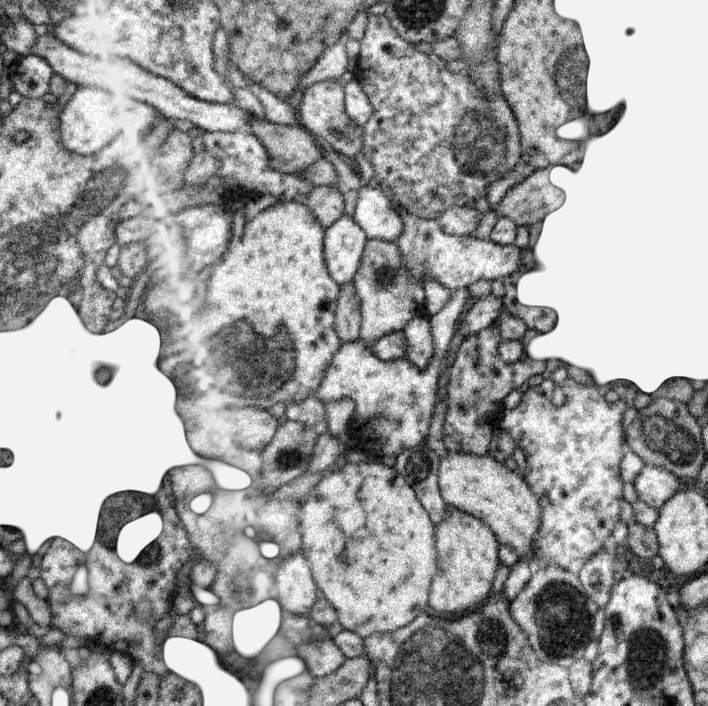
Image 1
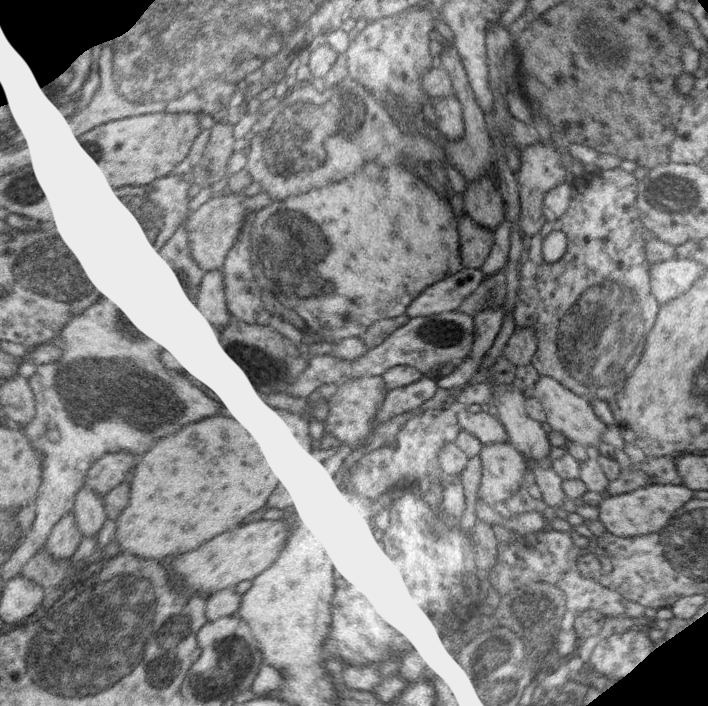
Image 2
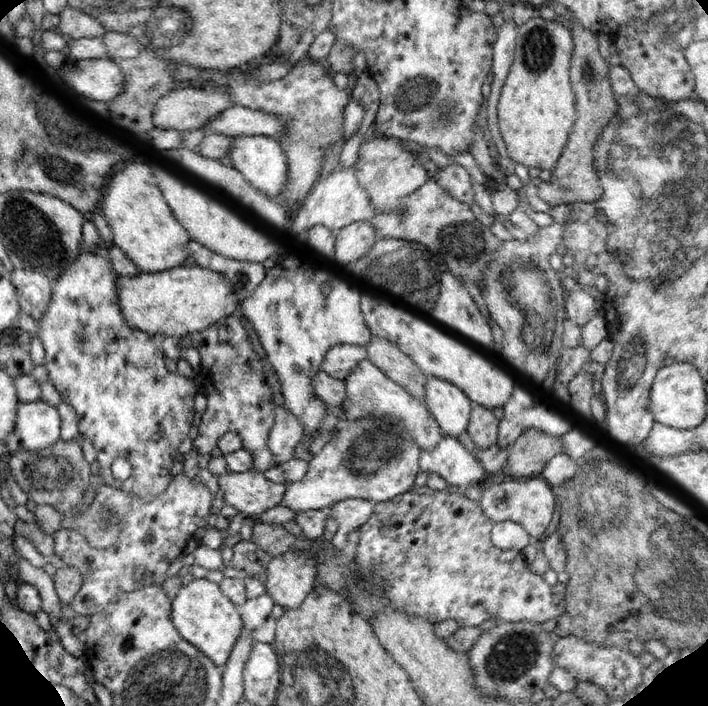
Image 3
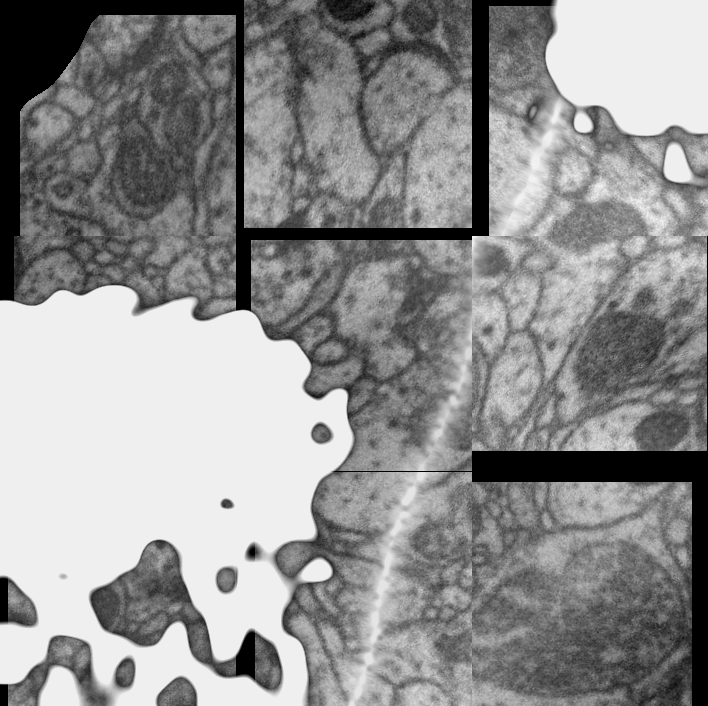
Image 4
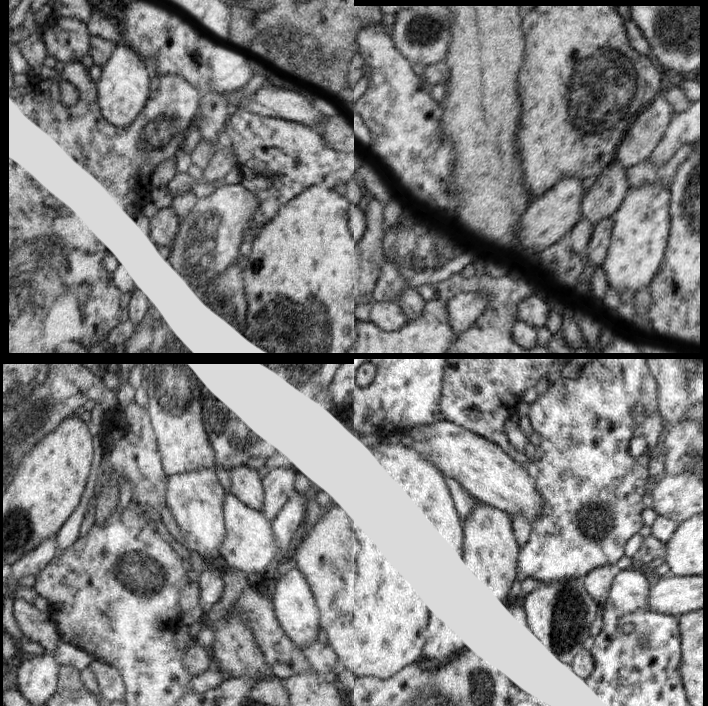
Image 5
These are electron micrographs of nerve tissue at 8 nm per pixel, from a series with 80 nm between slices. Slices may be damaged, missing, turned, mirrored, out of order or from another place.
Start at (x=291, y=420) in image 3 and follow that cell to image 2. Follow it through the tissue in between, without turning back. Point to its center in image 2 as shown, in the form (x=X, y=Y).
(x=487, y=428)

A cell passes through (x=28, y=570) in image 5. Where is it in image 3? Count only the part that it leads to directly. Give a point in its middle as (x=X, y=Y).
(x=502, y=55)

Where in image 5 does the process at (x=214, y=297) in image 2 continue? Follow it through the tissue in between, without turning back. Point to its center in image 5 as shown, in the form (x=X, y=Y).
(x=251, y=543)

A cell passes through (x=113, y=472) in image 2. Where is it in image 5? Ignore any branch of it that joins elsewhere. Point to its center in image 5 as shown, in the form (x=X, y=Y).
(x=294, y=601)

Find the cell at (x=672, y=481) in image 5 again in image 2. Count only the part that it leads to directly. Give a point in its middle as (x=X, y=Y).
(x=417, y=704)

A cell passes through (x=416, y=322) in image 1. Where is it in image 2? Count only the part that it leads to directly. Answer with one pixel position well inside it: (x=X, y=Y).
(x=410, y=398)

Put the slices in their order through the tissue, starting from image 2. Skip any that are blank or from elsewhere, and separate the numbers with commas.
2, 4, 1, 3, 5

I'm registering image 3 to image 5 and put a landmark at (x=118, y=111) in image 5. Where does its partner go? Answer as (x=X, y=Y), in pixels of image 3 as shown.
(x=665, y=377)

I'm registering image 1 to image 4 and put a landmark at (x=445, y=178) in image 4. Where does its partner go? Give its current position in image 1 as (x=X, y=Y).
(x=383, y=522)

